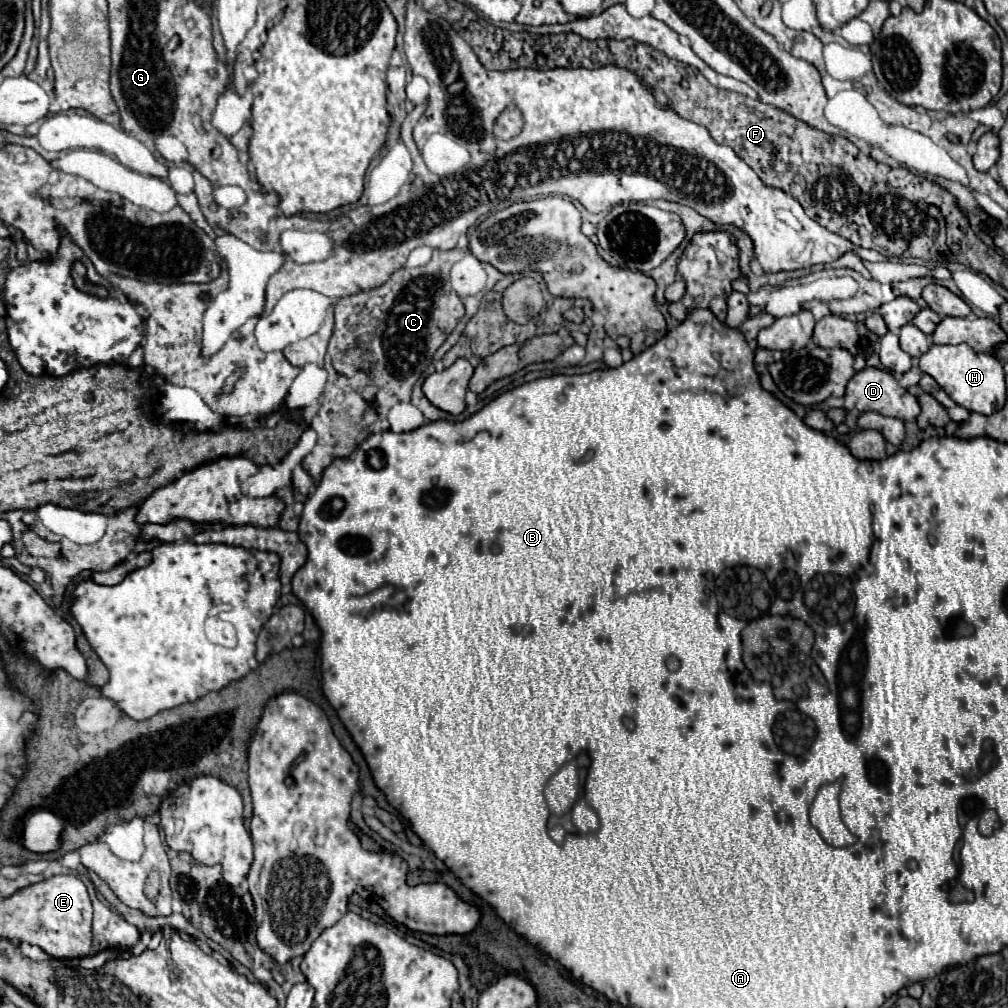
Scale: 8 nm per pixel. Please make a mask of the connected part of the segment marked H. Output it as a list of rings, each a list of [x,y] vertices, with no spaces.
[[[968,344],[958,346],[932,346],[926,354],[920,356],[920,370],[930,374],[938,386],[960,406],[970,412],[992,414],[998,406],[1006,402],[1006,384],[1002,364],[984,352],[974,352]]]

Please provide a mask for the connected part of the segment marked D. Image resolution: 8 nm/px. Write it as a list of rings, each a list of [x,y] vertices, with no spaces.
[[[864,368],[850,378],[844,394],[844,406],[840,408],[840,412],[846,414],[852,408],[856,408],[858,412],[878,412],[882,416],[900,418],[900,420],[912,420],[920,414],[920,406],[916,404],[916,398],[908,394],[904,388],[900,388],[890,372],[878,368]]]

